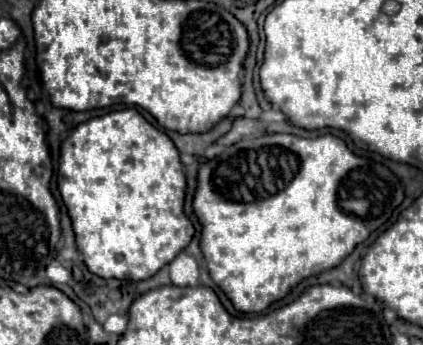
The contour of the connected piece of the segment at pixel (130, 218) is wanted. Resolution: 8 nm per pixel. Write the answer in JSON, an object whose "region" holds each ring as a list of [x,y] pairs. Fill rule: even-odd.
{"region":[[[122,109],[122,111],[112,111],[100,117],[92,117],[84,123],[80,123],[60,145],[60,163],[58,163],[58,191],[62,195],[64,205],[68,207],[68,215],[72,219],[72,229],[74,229],[74,237],[76,237],[76,247],[84,257],[86,267],[94,273],[100,275],[104,279],[116,277],[116,279],[130,279],[130,281],[138,281],[138,279],[148,279],[152,277],[160,267],[164,267],[166,263],[170,263],[192,239],[194,235],[194,227],[190,223],[190,219],[184,215],[184,191],[186,191],[186,179],[184,179],[184,171],[182,171],[182,163],[180,163],[180,155],[178,149],[174,147],[174,143],[170,141],[170,137],[162,131],[158,131],[154,125],[150,125],[136,109]]]}

